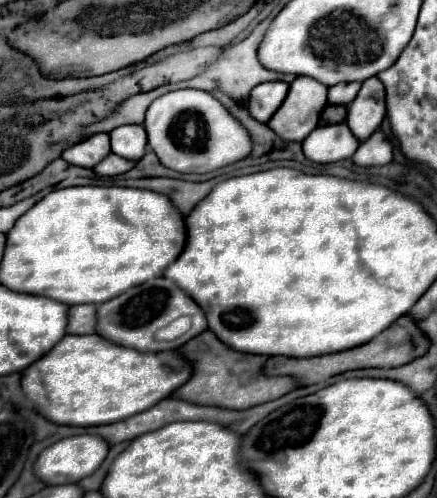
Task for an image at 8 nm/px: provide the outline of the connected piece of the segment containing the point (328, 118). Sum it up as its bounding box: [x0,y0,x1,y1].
[321,104,347,124]

